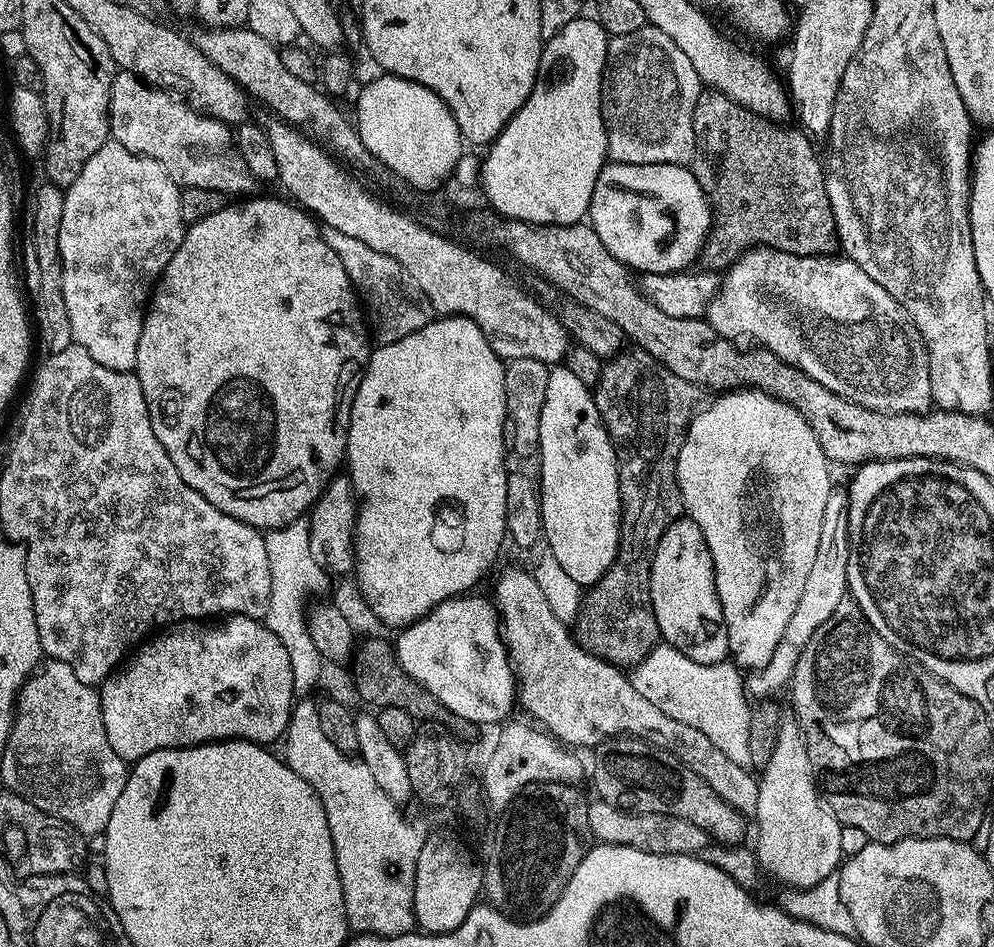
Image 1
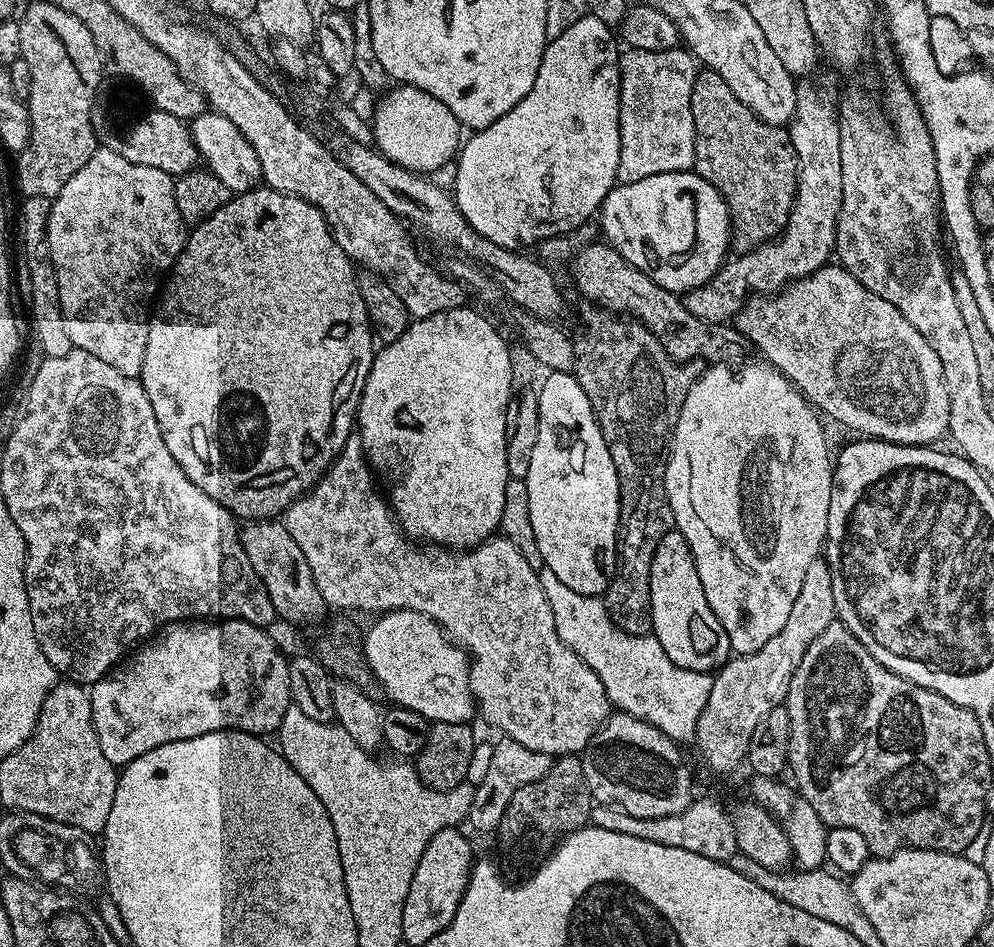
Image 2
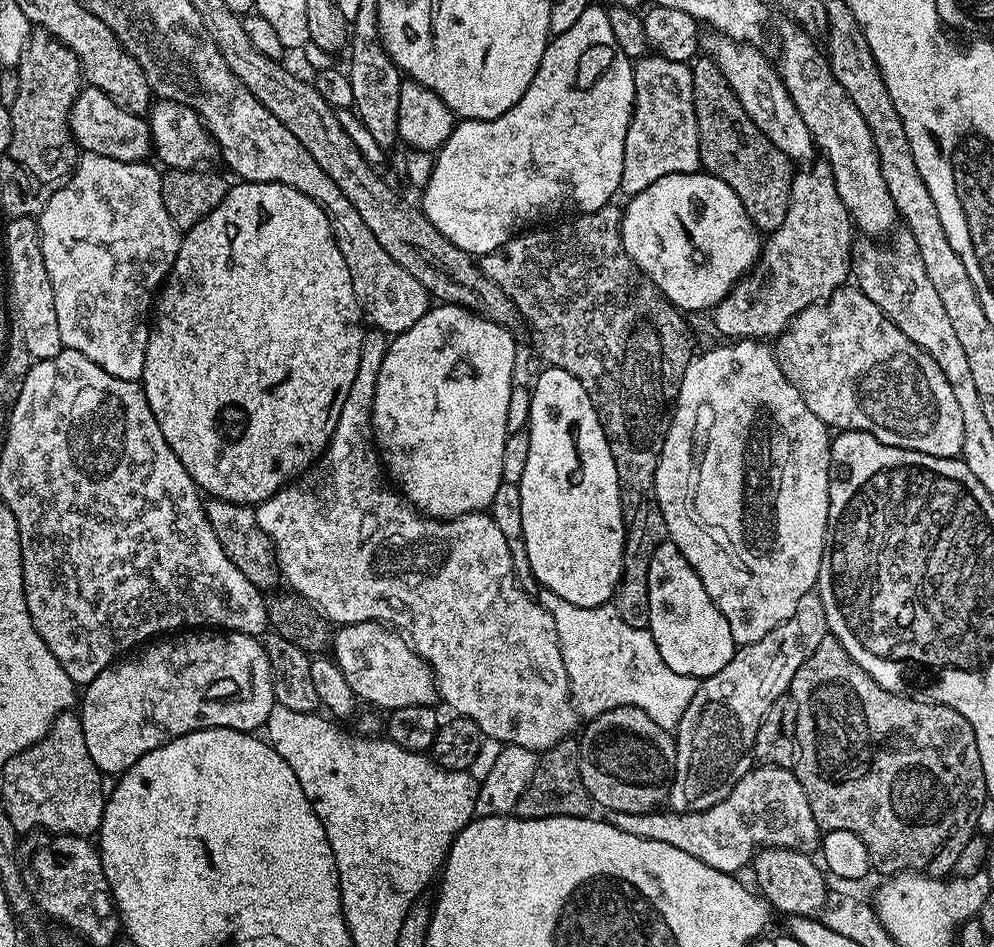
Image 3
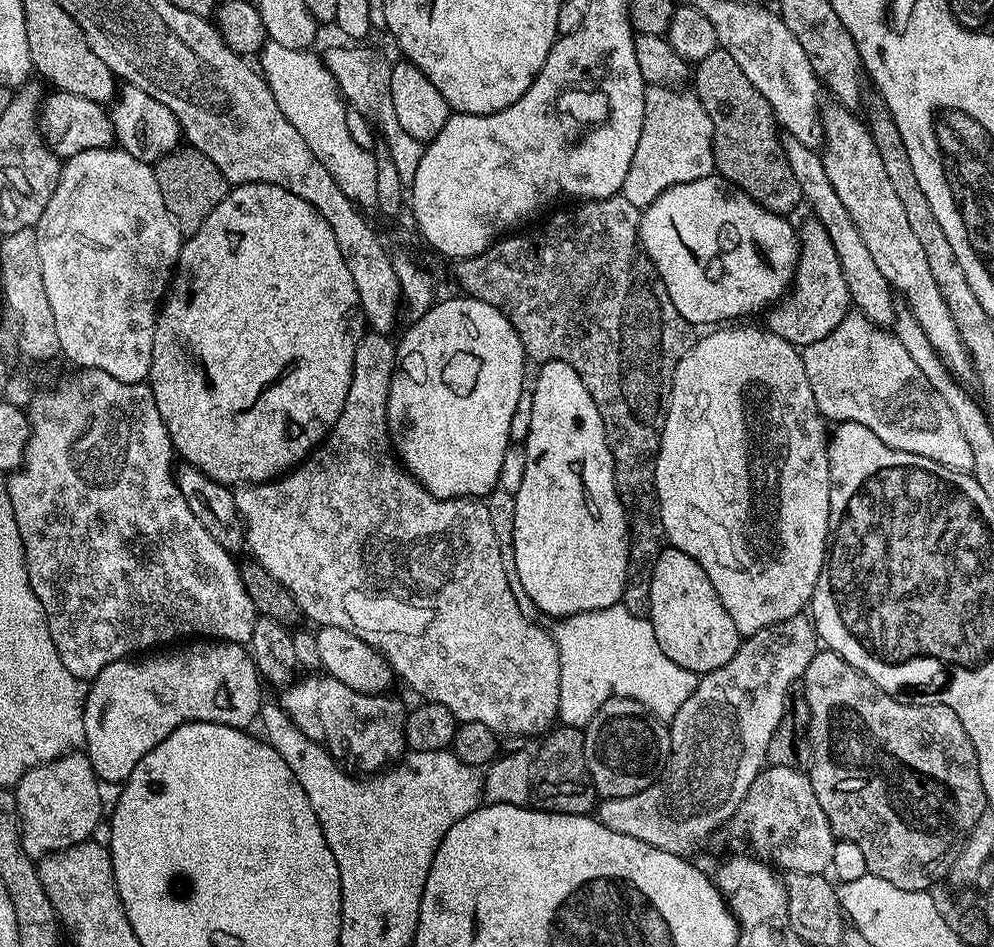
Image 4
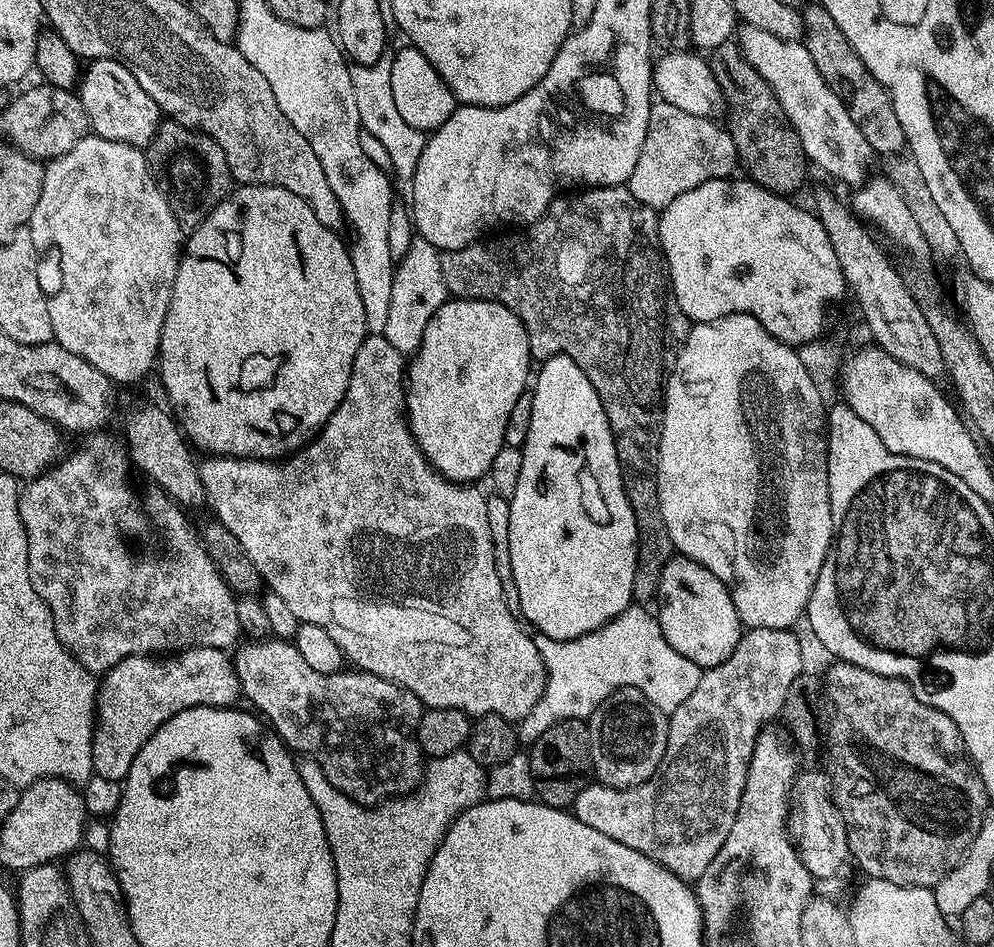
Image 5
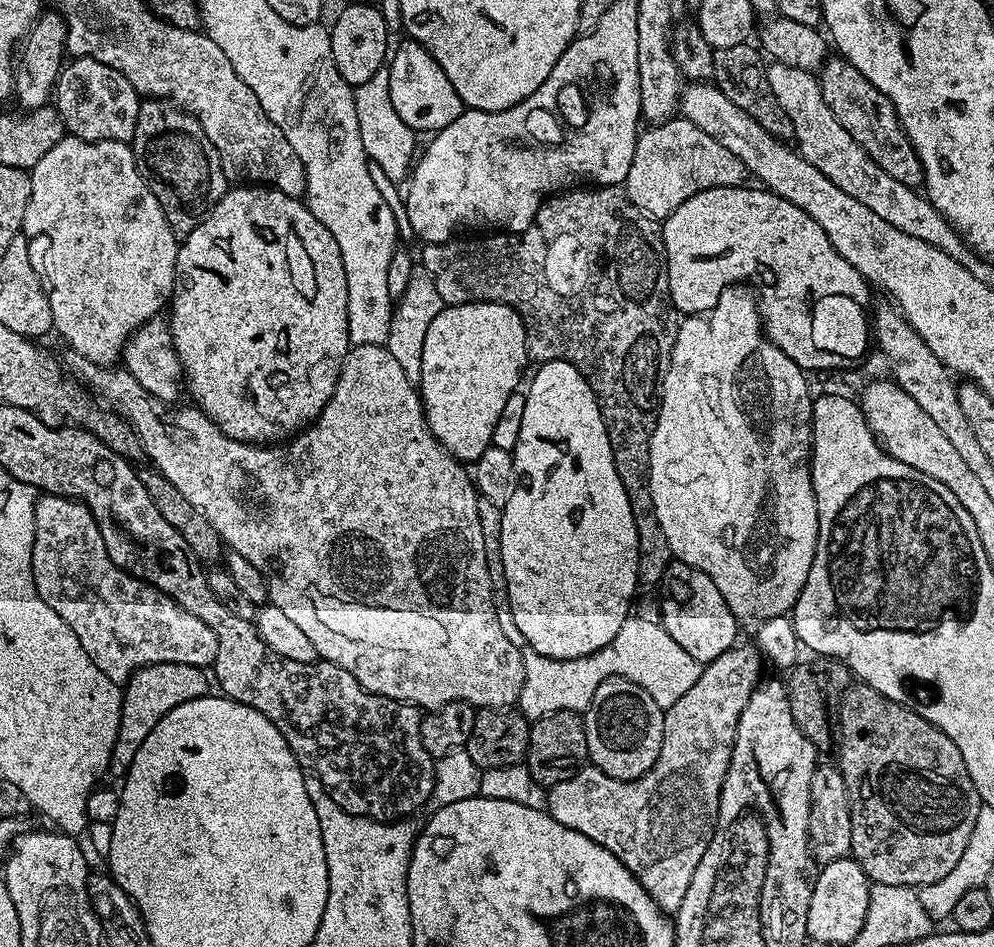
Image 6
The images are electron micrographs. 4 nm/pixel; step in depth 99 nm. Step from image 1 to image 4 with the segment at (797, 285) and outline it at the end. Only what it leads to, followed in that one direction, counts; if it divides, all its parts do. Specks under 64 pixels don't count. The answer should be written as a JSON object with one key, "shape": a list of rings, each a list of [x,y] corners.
{"shape":[[[849,314],[833,332],[826,334],[826,338],[803,349],[802,355],[804,369],[810,378],[810,390],[814,390],[814,402],[825,421],[841,424],[858,422],[858,426],[866,426],[866,430],[878,434],[878,438],[894,450],[930,458],[955,472],[971,473],[974,454],[962,435],[958,418],[954,418],[954,410],[950,410],[942,394],[926,382],[926,374],[918,370],[906,346],[902,346],[887,327],[877,326],[862,315]]]}

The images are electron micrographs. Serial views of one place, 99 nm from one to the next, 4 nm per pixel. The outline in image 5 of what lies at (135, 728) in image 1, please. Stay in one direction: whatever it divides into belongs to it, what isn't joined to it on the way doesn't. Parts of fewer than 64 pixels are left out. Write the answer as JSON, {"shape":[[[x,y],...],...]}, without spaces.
{"shape":[[[194,644],[187,650],[177,651],[175,654],[145,654],[142,656],[131,656],[130,658],[122,658],[118,662],[114,662],[110,666],[106,666],[106,670],[102,670],[99,676],[95,677],[94,687],[92,690],[92,702],[88,711],[88,725],[90,726],[90,762],[88,768],[98,779],[104,784],[123,785],[128,779],[130,770],[134,766],[134,762],[142,754],[142,750],[146,750],[146,746],[150,746],[150,742],[154,742],[154,738],[166,727],[170,722],[174,722],[180,716],[185,716],[191,712],[223,712],[225,714],[239,713],[239,708],[246,704],[244,694],[244,681],[241,665],[236,665],[235,660],[231,656],[228,648],[215,648],[213,644]]]}

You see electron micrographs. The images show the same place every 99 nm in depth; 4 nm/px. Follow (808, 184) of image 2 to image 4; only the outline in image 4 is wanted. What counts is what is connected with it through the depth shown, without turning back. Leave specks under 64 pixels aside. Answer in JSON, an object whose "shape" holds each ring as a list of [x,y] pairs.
{"shape":[[[808,218],[798,228],[796,274],[792,277],[791,289],[783,299],[767,309],[767,331],[803,350],[826,338],[826,334],[833,332],[849,312],[848,287],[838,262],[838,253],[834,251],[834,242],[830,242],[830,234],[826,234],[815,218]]]}

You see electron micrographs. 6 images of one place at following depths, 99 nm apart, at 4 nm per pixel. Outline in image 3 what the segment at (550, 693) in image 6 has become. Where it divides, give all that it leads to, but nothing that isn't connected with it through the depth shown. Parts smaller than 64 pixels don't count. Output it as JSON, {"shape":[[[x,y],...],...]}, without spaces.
{"shape":[[[553,592],[545,597],[542,603],[556,623],[556,642],[566,666],[572,705],[577,713],[591,718],[611,708],[634,706],[650,714],[658,726],[675,733],[700,680],[695,676],[674,674],[674,670],[662,662],[652,633],[647,628],[630,626],[611,603],[583,608],[560,600]]]}

